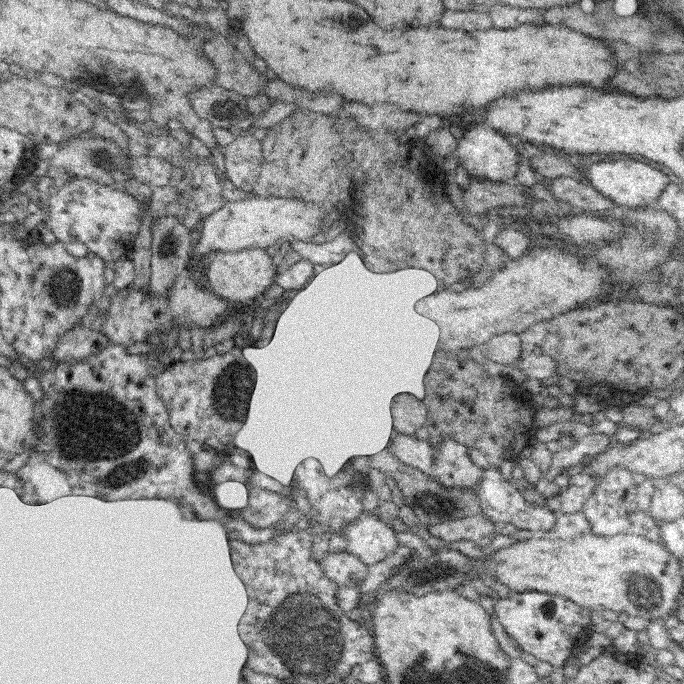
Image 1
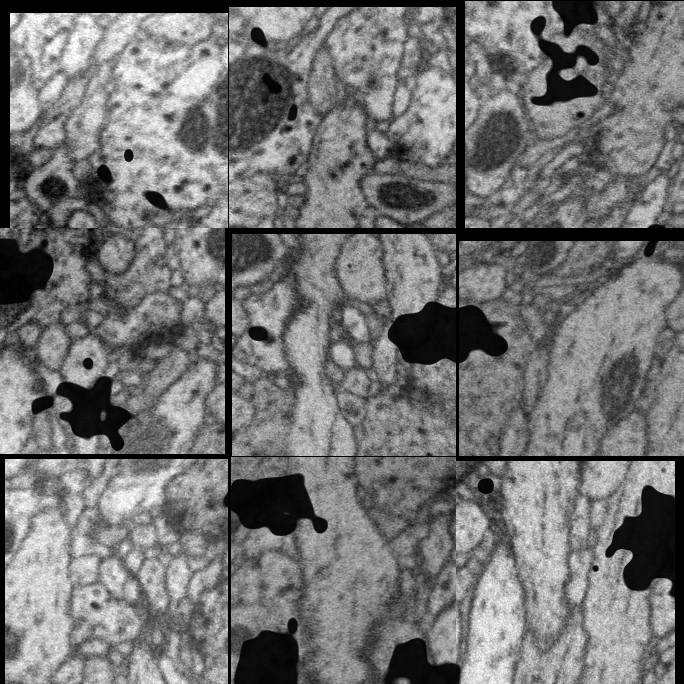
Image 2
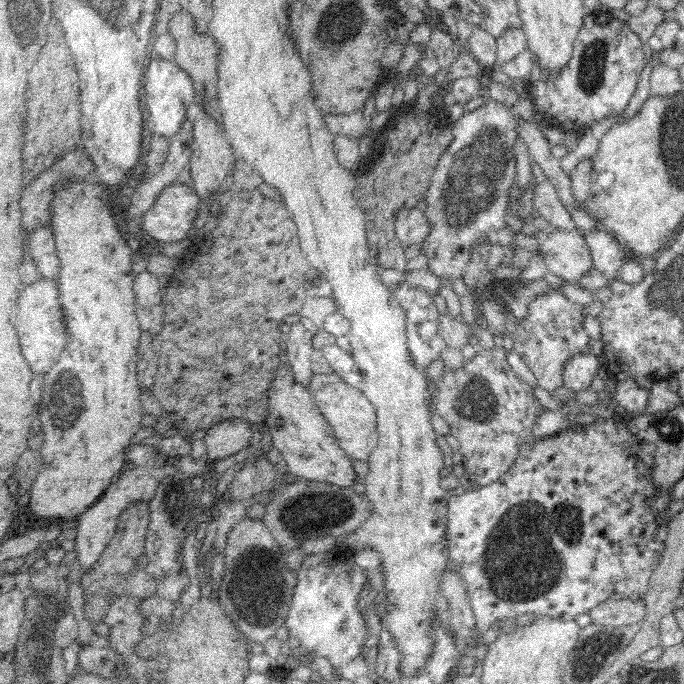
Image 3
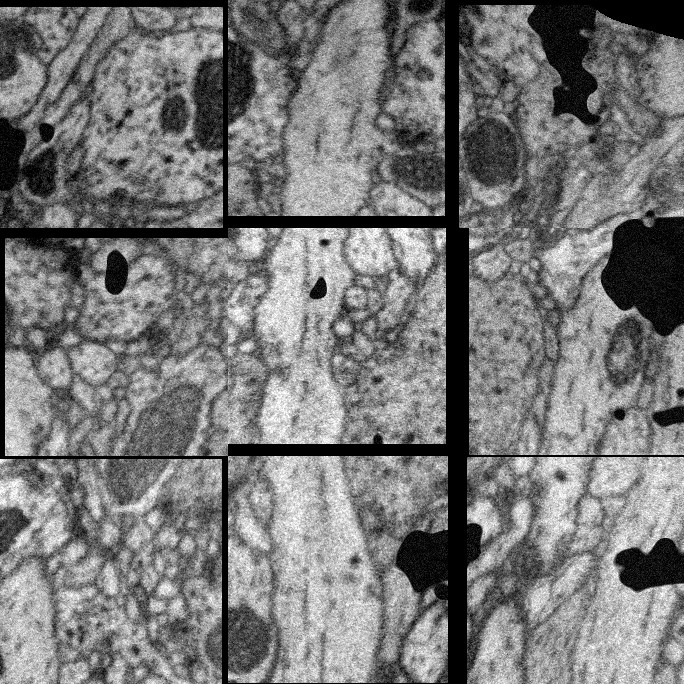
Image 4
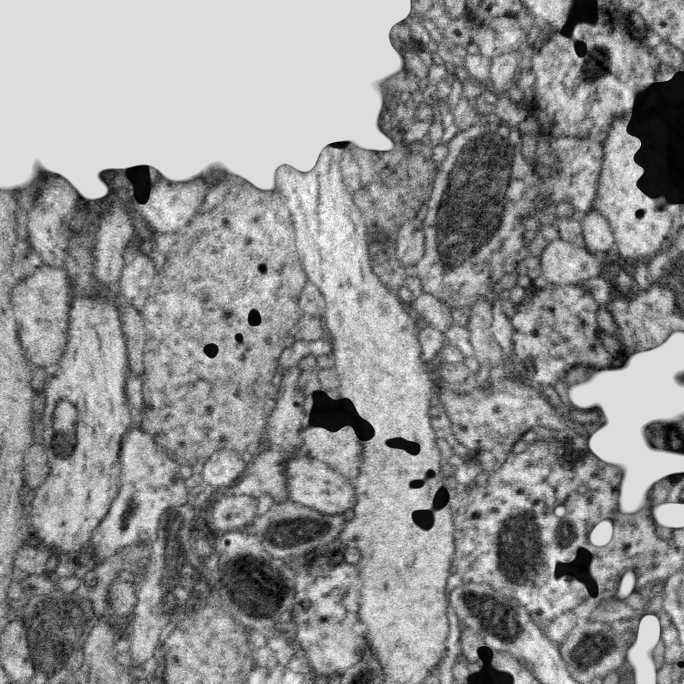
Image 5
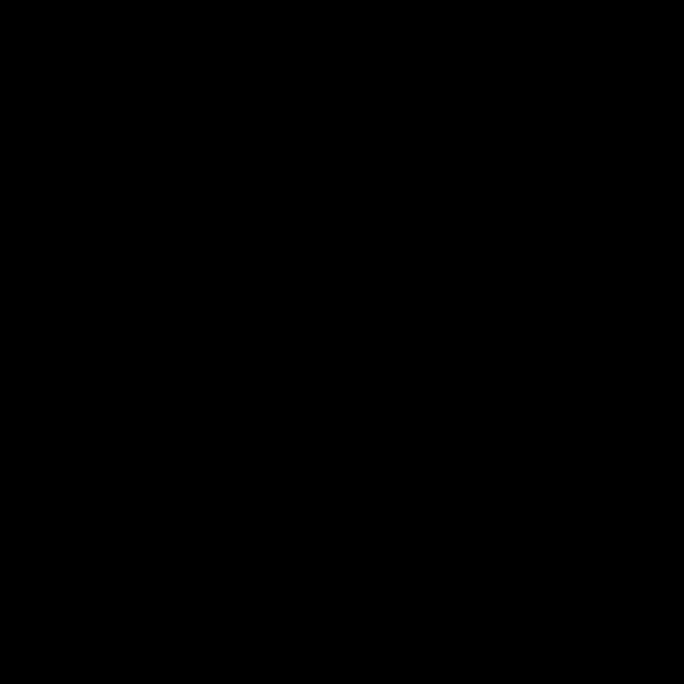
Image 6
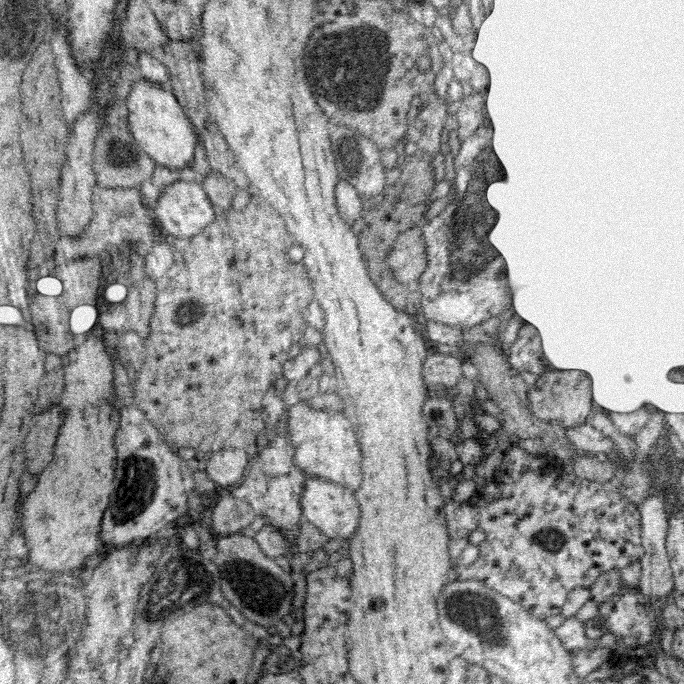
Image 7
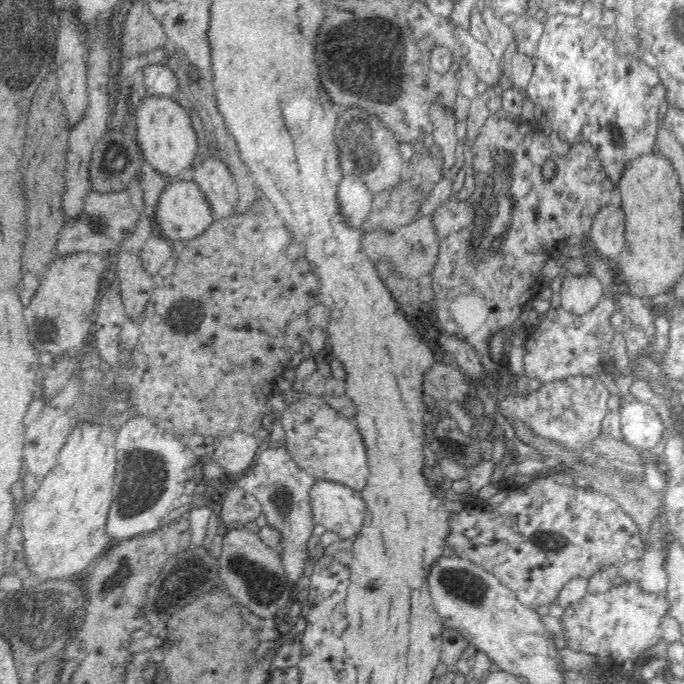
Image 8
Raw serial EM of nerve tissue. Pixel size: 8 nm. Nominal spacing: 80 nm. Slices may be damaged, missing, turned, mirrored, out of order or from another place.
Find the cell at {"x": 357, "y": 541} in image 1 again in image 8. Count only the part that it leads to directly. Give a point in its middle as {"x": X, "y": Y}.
{"x": 578, "y": 295}

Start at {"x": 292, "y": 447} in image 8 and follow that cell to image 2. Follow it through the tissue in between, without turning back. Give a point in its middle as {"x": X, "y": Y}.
{"x": 358, "y": 269}

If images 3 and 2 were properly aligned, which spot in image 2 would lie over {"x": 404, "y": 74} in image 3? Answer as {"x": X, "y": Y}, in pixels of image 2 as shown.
{"x": 202, "y": 565}

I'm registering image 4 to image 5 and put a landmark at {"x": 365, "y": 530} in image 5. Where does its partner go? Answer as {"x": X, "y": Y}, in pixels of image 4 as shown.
{"x": 370, "y": 147}

